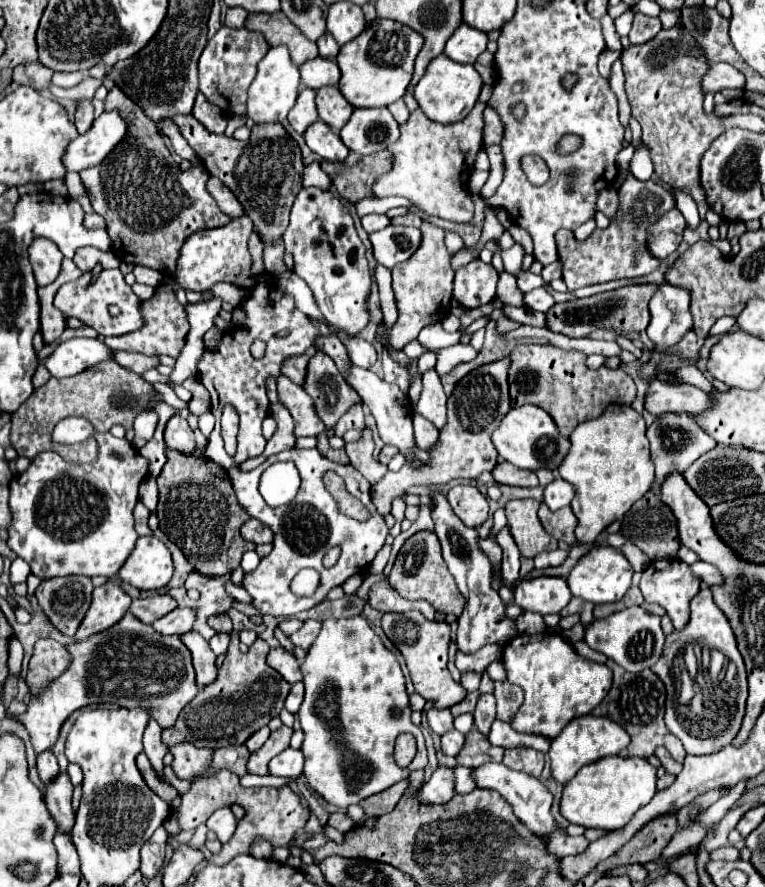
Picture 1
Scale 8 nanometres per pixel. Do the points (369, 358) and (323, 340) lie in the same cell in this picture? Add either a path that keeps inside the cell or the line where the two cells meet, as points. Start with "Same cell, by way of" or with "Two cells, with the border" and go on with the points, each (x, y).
Two cells, with the border (337, 335), (338, 338), (340, 338), (340, 340), (344, 343), (344, 346), (346, 346), (346, 350), (348, 350), (348, 356), (350, 356), (351, 365)

